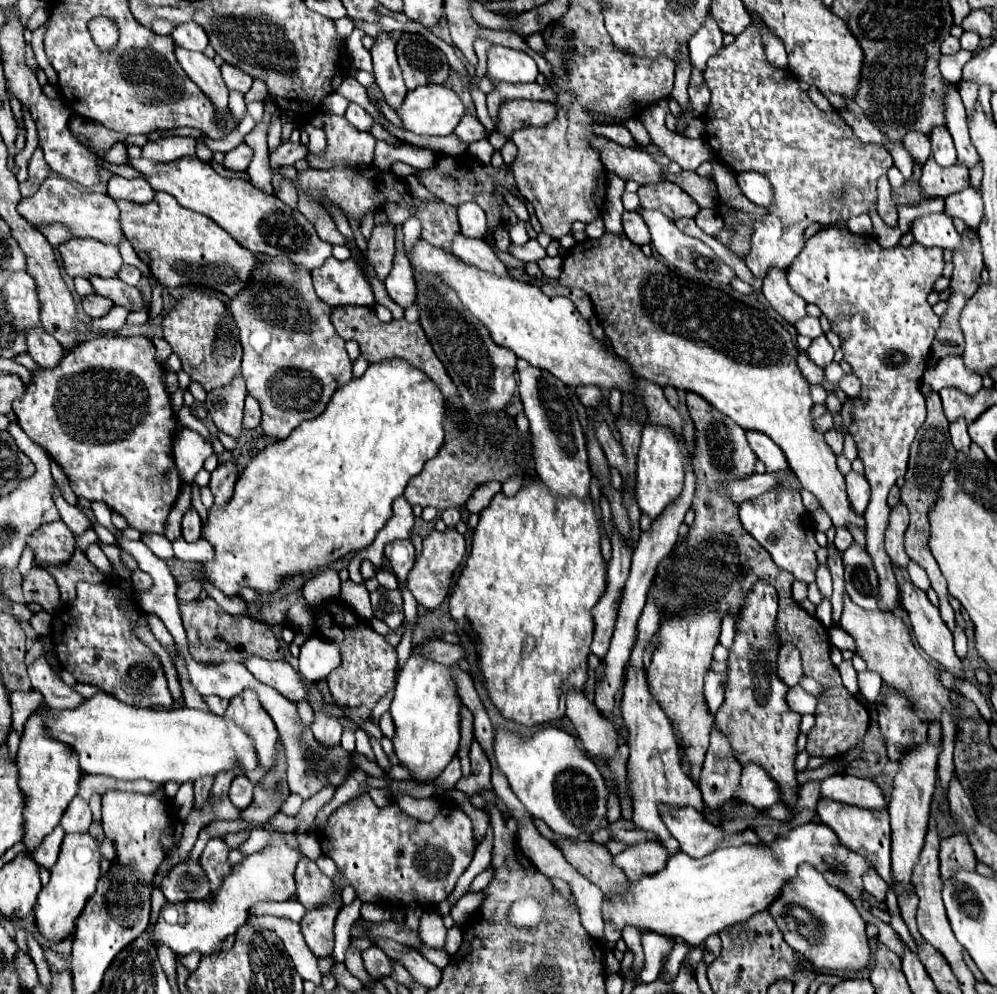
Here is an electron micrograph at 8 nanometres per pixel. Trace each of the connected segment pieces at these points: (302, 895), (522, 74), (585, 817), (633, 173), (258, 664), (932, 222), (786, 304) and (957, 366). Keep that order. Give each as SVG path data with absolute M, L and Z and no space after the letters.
M301 857L295 869L297 881L297 899L305 909L319 907L323 899L331 899L331 879L323 875L317 863L309 857Z
M501 45L487 51L487 79L505 83L535 83L539 71L535 61L525 53Z
M547 727L539 733L535 733L531 739L523 739L515 733L497 731L495 733L495 759L499 763L499 769L509 779L511 789L515 791L519 801L523 803L525 811L537 819L543 819L551 831L565 837L579 837L581 833L595 833L601 825L601 821L607 817L607 787L605 781L595 767L595 763L579 749L573 735L565 733L557 727Z
M591 137L591 147L599 151L601 163L609 173L619 175L621 179L633 179L639 185L649 185L649 183L659 183L663 181L663 167L659 167L651 155L647 155L641 149L633 147L623 147L617 145L605 137Z
M251 657L245 661L245 667L269 687L275 687L283 697L293 703L301 703L309 699L309 689L301 681L299 673L287 661L267 661L261 657Z
M933 213L913 221L911 229L917 243L923 247L939 247L949 251L961 251L961 235L953 227L953 221L943 213Z
M771 267L767 271L763 279L763 295L787 323L795 323L797 319L805 317L807 301L789 287L783 269Z
M945 357L935 367L929 367L923 375L923 381L931 385L933 391L941 391L943 387L957 387L967 395L975 395L981 385L981 375L967 369L961 357Z

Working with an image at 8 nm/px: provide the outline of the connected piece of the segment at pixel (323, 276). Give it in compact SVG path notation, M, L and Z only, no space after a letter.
M329 257L321 267L313 269L313 285L321 301L329 307L341 305L371 305L373 307L373 291L365 281L361 267L353 261L337 261Z

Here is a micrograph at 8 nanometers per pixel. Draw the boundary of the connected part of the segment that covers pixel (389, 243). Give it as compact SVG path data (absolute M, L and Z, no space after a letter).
M391 225L375 227L371 239L367 241L365 261L375 269L377 279L385 281L385 277L391 271L393 265L393 253L395 253L395 233Z

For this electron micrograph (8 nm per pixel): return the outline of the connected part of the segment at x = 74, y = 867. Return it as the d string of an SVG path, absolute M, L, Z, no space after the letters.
M89 833L87 835L65 835L59 859L51 869L51 879L41 889L37 897L37 905L35 905L35 923L37 923L39 933L45 939L57 943L73 933L75 919L83 911L83 905L87 903L87 899L95 893L95 885L101 877L99 859L101 859L99 845Z

